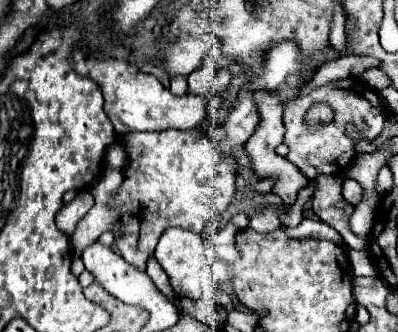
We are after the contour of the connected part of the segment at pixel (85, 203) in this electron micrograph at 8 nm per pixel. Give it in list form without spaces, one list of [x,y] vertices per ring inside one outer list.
[[[79,191],[79,195],[65,205],[59,213],[57,213],[57,227],[61,233],[65,233],[69,239],[77,227],[77,223],[87,215],[87,212],[93,207],[94,198],[91,191]]]

